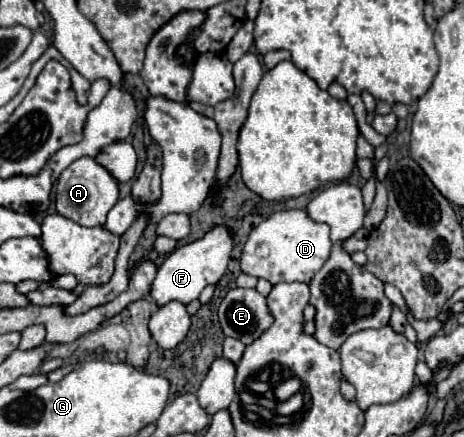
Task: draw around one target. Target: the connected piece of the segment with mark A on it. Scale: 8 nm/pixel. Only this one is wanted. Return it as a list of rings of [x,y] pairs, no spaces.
[[[82,157],[74,161],[68,169],[62,171],[56,185],[56,211],[62,217],[72,219],[74,223],[84,227],[104,225],[104,219],[116,201],[118,201],[116,179],[104,167],[100,167],[92,157]]]

